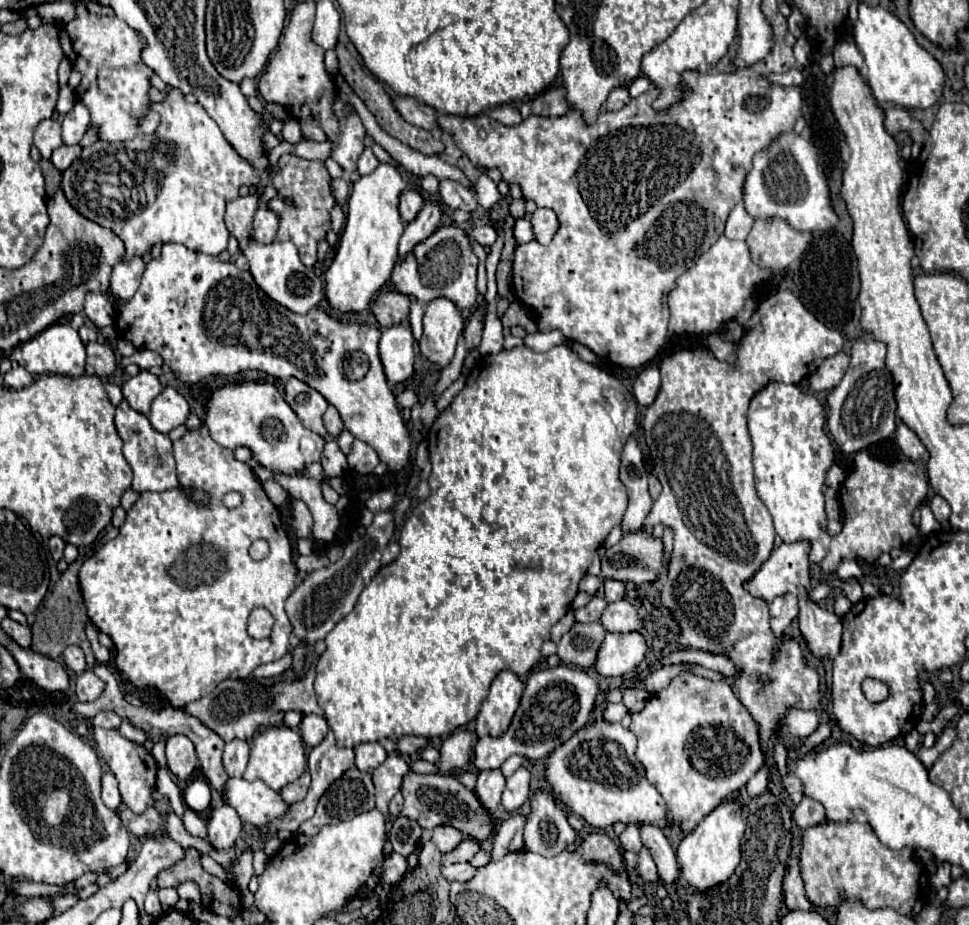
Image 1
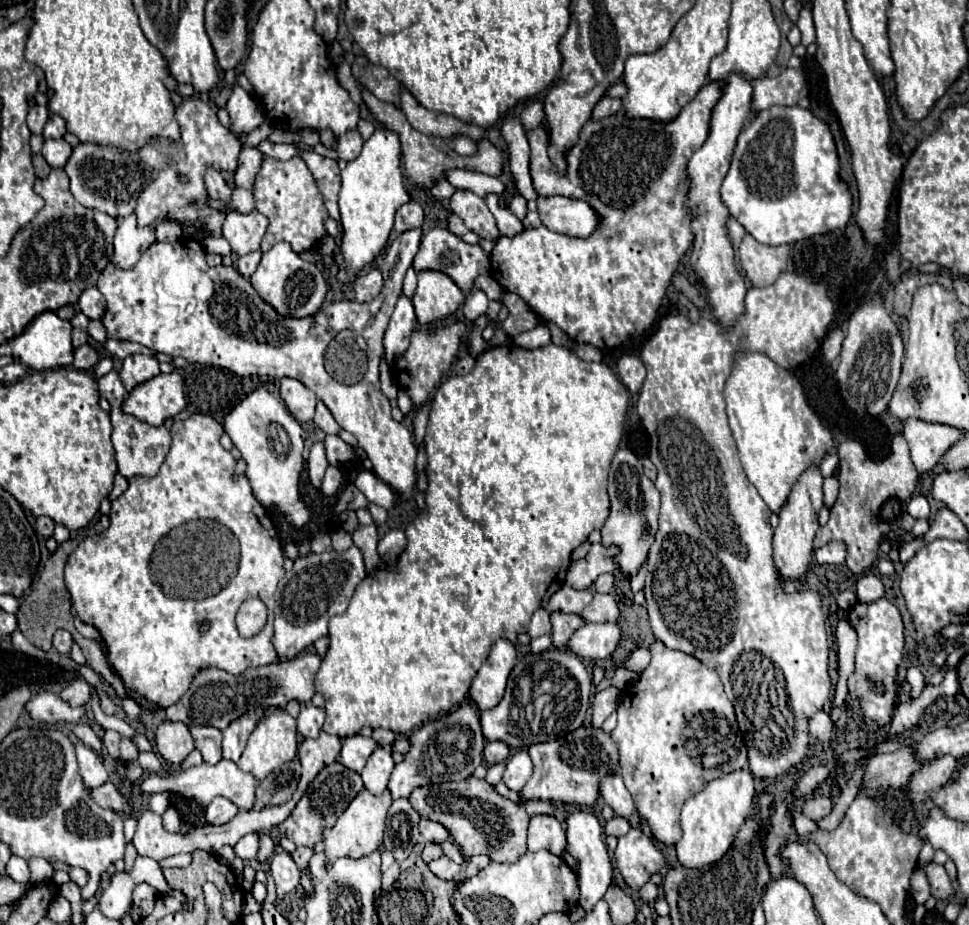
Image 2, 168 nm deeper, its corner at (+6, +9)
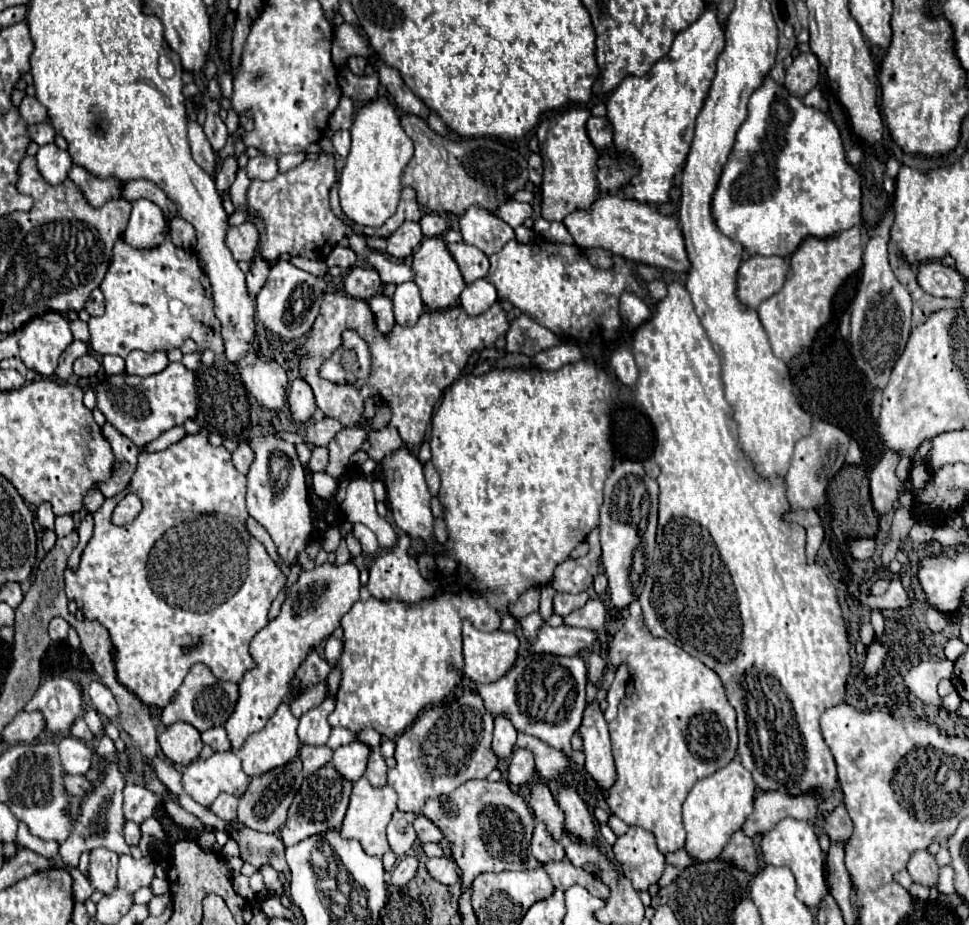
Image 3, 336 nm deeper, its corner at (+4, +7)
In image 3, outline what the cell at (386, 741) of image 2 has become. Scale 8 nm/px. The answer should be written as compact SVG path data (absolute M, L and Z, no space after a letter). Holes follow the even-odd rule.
M370 729L370 731L360 731L360 733L358 733L358 741L366 743L368 747L380 747L382 735L380 735L378 731L374 731L374 729Z

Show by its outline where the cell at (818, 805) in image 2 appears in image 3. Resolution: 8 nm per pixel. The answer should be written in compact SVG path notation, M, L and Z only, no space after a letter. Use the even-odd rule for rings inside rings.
M840 803L838 807L834 807L834 811L830 811L826 817L824 817L824 831L828 833L830 841L840 841L840 843L846 843L846 839L850 837L852 833L852 821L846 813L846 807L844 803Z

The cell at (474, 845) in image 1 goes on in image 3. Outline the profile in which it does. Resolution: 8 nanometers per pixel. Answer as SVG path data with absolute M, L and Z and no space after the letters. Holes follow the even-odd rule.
M408 855L408 857L404 857L404 859L396 865L396 869L392 871L390 881L392 881L394 885L406 885L406 883L412 879L412 875L416 873L416 869L418 869L418 859L416 859L414 855Z

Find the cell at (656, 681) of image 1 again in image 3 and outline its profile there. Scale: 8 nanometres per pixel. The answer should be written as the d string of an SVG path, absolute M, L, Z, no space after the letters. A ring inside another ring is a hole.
M598 689L596 701L586 707L584 721L580 725L580 735L584 741L584 755L586 755L586 773L592 775L596 785L606 793L616 783L616 769L614 757L610 751L610 735L608 723L604 721L602 711L598 709L598 701L607 697L607 691Z

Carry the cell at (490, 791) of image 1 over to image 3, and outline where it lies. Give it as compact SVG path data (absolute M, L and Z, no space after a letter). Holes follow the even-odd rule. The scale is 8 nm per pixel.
M498 717L494 721L494 739L492 739L492 749L498 755L498 759L508 759L516 747L516 731L512 723L506 717Z

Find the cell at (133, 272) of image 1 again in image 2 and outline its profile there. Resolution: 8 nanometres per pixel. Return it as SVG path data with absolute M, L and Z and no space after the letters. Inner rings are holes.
M130 213L128 217L118 221L112 261L122 269L130 269L140 259L142 251L148 249L148 245L152 245L154 241L156 241L154 227L152 225L140 227L136 221L136 213Z

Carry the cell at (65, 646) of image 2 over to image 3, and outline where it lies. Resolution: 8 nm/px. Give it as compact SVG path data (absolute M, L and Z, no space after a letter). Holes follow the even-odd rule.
M54 617L54 619L50 621L50 627L48 627L50 639L52 639L54 643L66 641L66 639L68 639L68 629L70 629L70 625L68 625L62 617Z

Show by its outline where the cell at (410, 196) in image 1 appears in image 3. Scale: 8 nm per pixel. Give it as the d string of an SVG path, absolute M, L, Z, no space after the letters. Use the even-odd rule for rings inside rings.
M406 221L402 223L402 227L398 227L390 237L388 237L388 247L386 251L398 259L404 259L408 255L414 253L414 249L418 247L418 243L422 241L422 231L420 231L420 223L414 221Z

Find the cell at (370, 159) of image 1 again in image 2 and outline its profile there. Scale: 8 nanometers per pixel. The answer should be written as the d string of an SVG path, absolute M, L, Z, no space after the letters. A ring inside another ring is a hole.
M356 129L346 131L344 135L340 135L338 147L336 147L336 153L338 153L340 159L352 161L352 159L358 157L360 149L362 149L362 137L360 137L360 133Z

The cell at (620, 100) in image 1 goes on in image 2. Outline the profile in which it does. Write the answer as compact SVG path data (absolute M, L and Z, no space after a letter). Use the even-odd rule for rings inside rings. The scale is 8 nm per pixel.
M602 97L598 103L596 103L596 107L594 107L594 111L592 111L592 119L594 121L600 121L600 119L604 119L604 117L610 117L610 115L614 115L614 113L618 113L622 109L622 99L612 99L612 97Z

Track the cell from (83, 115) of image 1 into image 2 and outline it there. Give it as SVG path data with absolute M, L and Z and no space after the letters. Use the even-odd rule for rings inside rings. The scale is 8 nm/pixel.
M52 115L42 131L44 139L60 139L60 137L64 137L64 133L66 133L66 121L58 115Z

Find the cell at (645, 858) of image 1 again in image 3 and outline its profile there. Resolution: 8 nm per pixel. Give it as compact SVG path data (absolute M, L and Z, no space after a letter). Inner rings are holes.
M630 827L626 835L616 839L614 857L636 891L648 891L648 887L662 877L666 867L664 855L656 849L654 835L642 827Z

